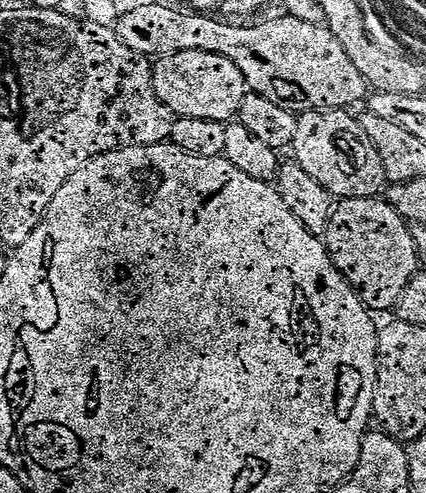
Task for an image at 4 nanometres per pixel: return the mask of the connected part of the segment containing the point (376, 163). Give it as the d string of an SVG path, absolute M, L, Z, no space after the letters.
M346 110L301 113L297 117L298 125L292 145L296 164L339 201L377 197L387 183L380 154L376 154L361 123L350 115Z

